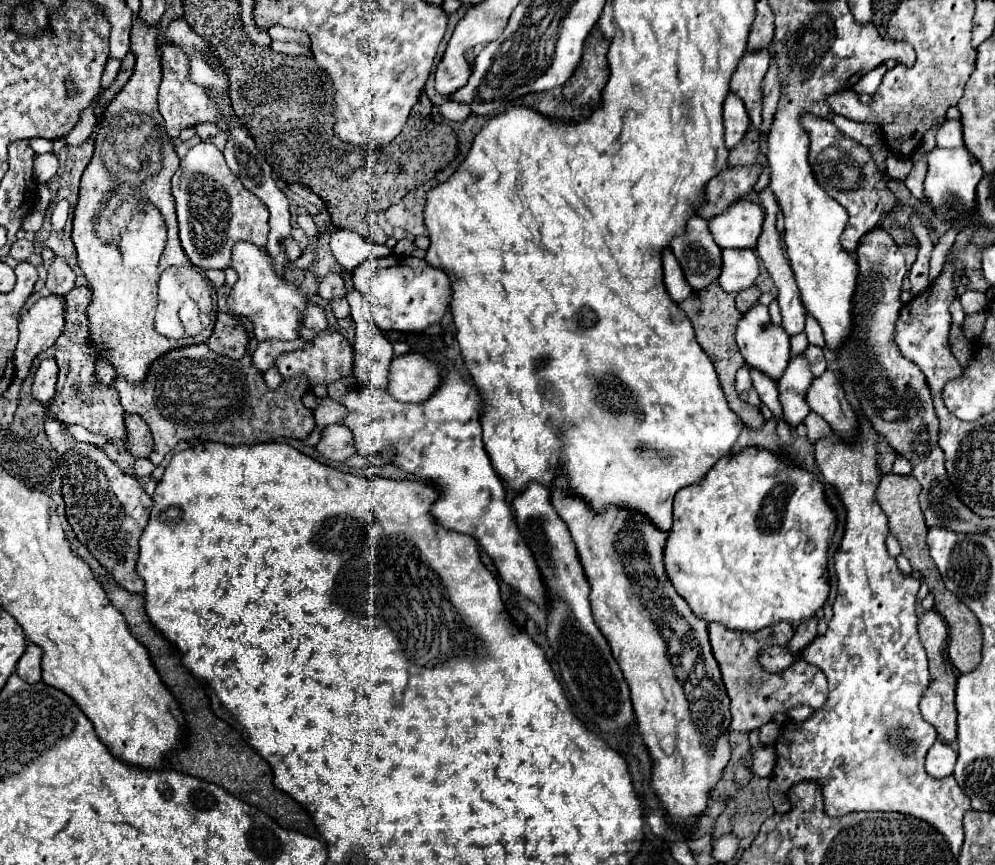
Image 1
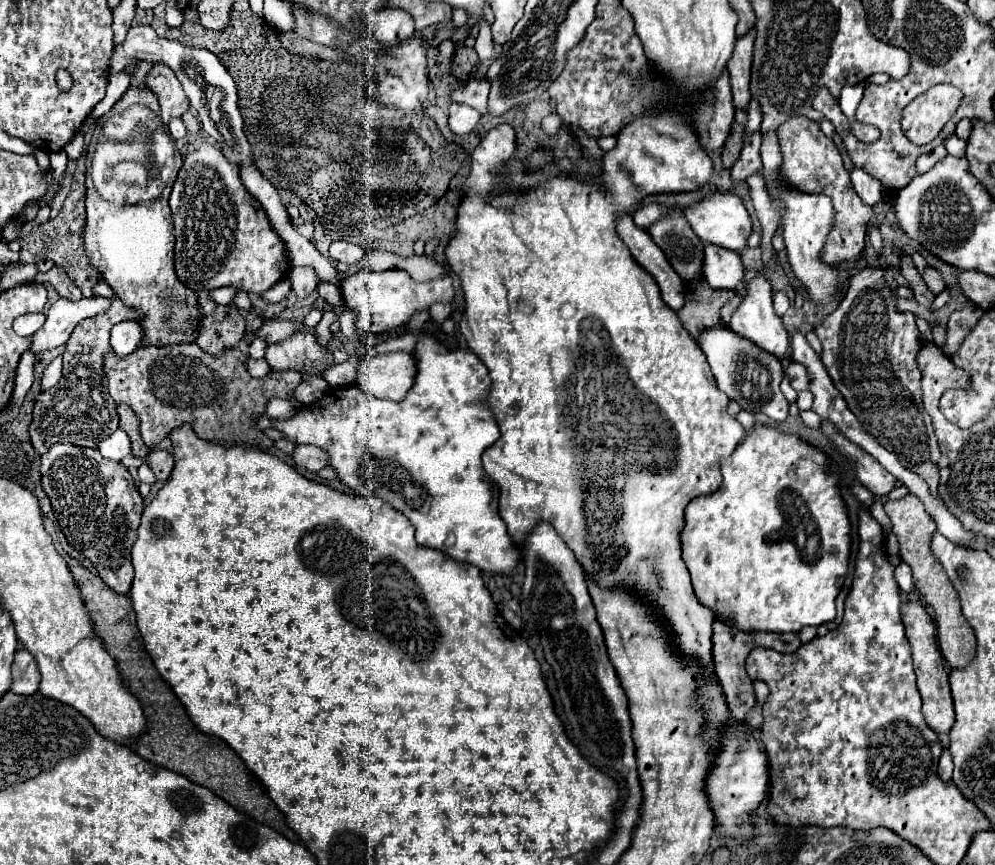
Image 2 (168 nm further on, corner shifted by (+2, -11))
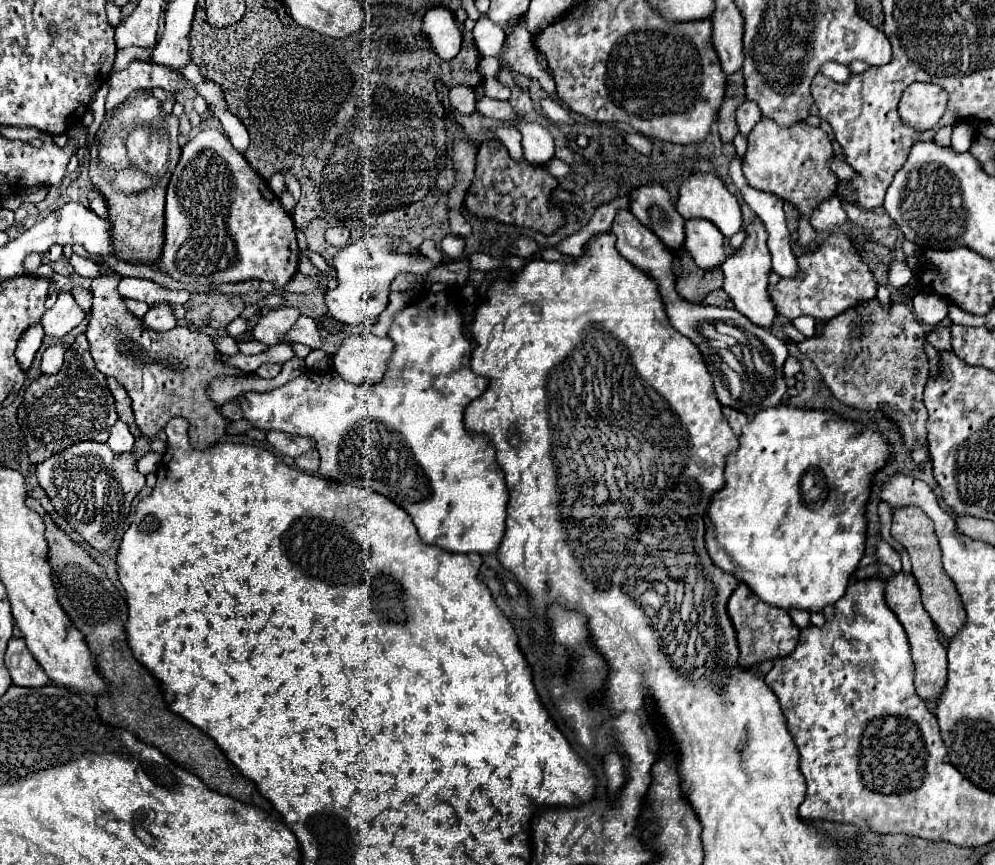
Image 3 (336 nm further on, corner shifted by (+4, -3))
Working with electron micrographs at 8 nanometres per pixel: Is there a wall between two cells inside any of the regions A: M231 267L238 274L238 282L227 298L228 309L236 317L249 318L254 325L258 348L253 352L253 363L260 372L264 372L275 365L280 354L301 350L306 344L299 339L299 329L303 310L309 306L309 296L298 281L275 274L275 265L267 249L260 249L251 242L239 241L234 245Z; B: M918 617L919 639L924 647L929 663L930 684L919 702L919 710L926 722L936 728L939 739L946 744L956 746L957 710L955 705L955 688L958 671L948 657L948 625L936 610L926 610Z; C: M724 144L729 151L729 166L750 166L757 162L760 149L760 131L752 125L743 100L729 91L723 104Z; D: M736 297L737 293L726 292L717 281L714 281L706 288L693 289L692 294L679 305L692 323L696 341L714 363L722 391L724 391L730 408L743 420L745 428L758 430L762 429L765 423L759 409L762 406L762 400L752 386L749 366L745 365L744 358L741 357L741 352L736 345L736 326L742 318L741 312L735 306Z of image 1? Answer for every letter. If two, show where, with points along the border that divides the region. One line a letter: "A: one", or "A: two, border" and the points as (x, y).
A: two, border (298, 339), (276, 340), (271, 338), (258, 341)
B: one
C: two, border (751, 123), (738, 143), (729, 151)
D: two, border (744, 365), (736, 371), (734, 377), (735, 392), (744, 401), (758, 409)

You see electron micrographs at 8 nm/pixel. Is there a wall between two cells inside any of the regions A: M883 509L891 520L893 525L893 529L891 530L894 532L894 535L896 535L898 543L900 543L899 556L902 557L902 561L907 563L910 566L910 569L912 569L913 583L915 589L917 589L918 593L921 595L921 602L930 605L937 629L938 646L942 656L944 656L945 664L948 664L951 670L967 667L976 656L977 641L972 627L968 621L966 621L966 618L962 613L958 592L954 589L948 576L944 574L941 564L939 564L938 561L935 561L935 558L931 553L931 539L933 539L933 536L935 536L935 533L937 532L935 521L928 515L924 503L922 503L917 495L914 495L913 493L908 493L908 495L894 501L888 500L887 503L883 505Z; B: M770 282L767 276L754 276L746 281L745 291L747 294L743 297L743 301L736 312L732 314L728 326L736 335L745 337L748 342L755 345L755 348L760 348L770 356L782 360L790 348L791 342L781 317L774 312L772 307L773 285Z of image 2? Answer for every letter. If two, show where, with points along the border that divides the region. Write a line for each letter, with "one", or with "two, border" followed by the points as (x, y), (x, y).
A: one
B: one

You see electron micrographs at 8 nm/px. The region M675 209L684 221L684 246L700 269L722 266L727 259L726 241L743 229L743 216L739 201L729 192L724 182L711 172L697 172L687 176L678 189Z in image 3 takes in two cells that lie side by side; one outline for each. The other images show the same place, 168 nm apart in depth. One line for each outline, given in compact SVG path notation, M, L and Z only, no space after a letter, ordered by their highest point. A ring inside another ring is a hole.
M697 172L687 176L678 189L678 200L675 209L683 219L698 218L711 221L722 232L725 240L743 229L743 216L739 201L729 192L724 182L711 172Z
M698 218L684 221L684 246L700 269L722 266L727 259L728 245L716 225Z

